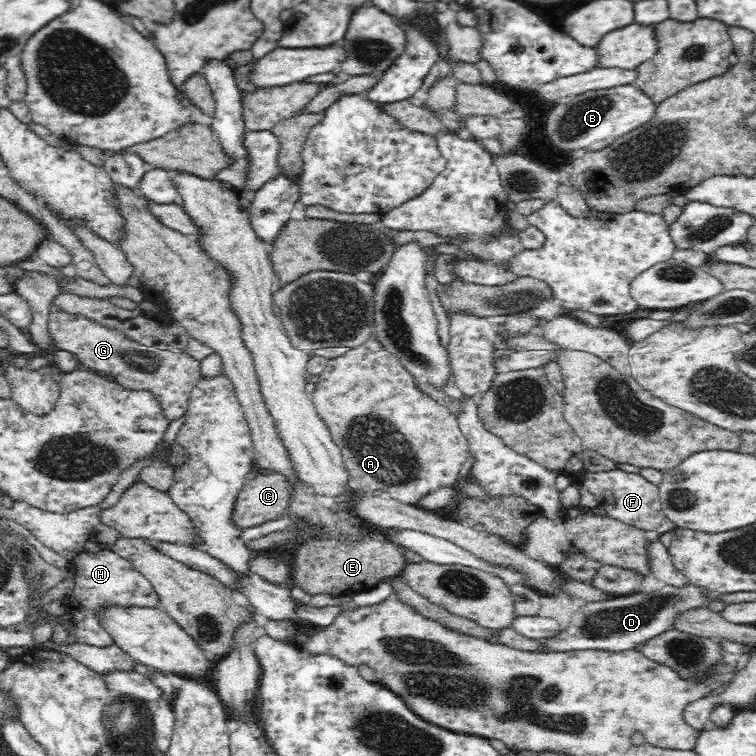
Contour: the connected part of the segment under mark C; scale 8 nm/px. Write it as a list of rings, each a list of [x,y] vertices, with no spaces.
[[[260,473],[254,480],[246,481],[245,486],[237,496],[234,511],[232,512],[235,525],[243,530],[284,516],[291,504],[292,490],[293,488],[291,488],[287,478],[278,473],[268,474],[268,476],[266,473]]]

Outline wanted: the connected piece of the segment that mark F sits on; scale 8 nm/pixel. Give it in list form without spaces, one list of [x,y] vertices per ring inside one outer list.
[[[615,469],[610,472],[588,472],[584,474],[582,488],[590,491],[604,508],[606,515],[626,525],[648,531],[652,535],[662,535],[677,528],[664,513],[662,513],[662,500],[659,498],[659,486],[654,486],[632,472]]]

